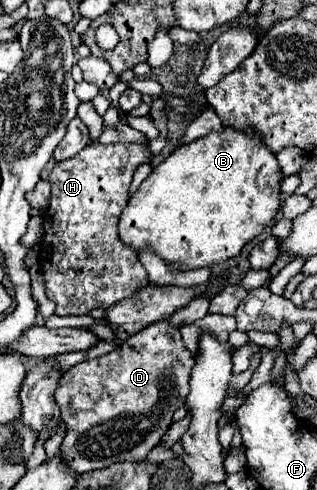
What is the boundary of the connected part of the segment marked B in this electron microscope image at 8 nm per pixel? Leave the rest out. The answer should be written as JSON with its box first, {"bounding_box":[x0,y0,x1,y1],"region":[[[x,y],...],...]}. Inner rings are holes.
{"bounding_box":[120,128,282,270],"region":[[[222,128],[178,146],[140,184],[120,216],[120,238],[136,250],[152,248],[166,264],[194,270],[238,256],[280,208],[282,172],[276,156],[254,136]]]}

